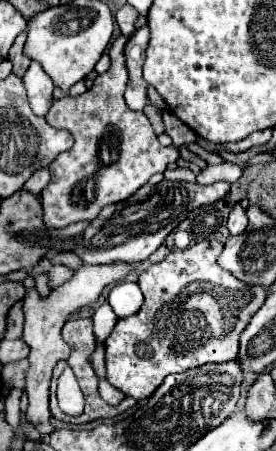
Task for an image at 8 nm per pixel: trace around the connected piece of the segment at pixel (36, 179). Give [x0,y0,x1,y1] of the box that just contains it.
[23,167,51,195]

